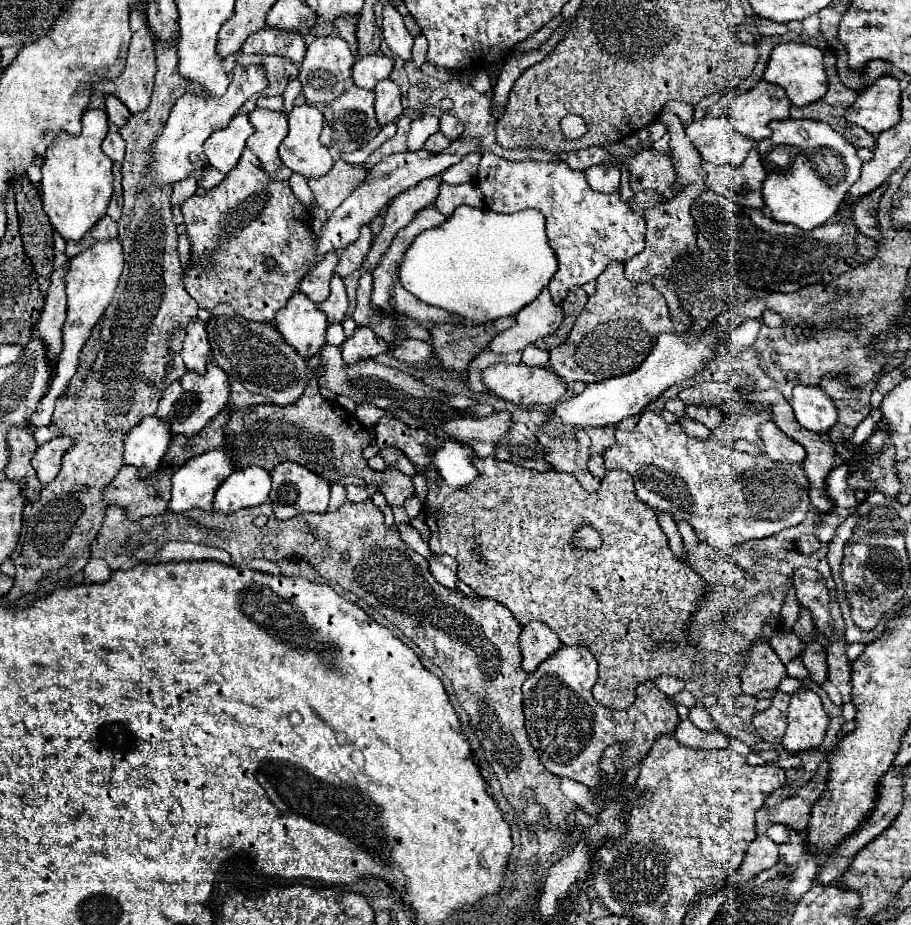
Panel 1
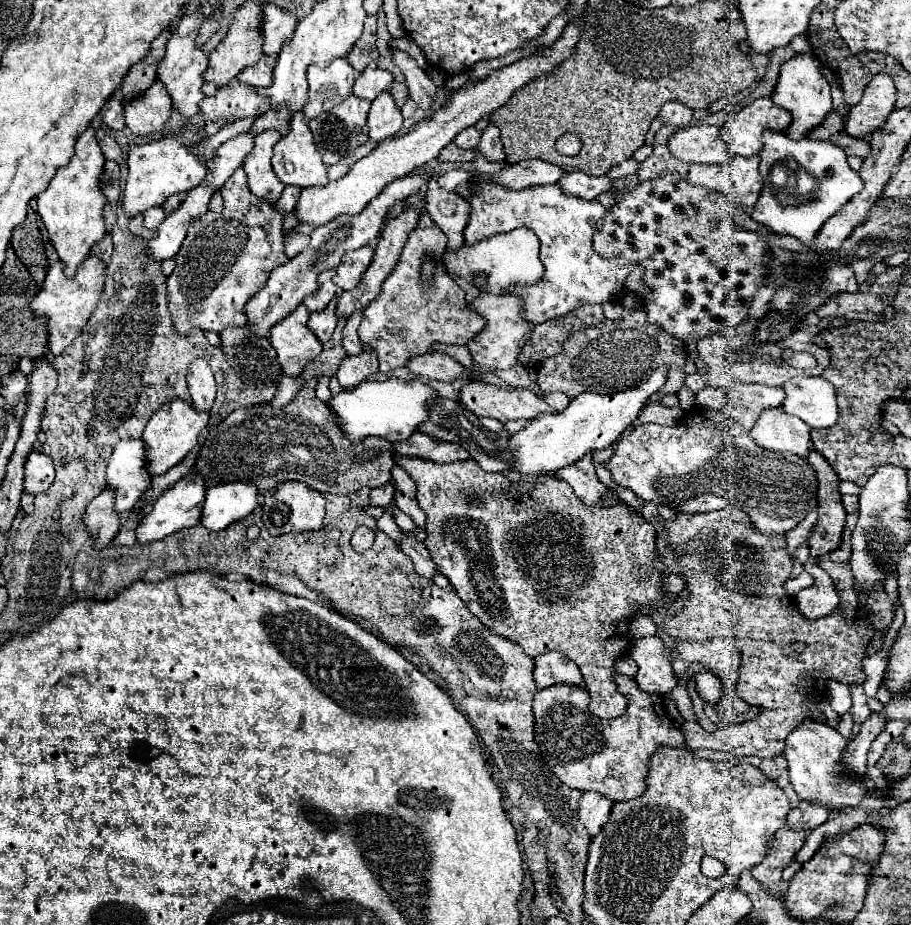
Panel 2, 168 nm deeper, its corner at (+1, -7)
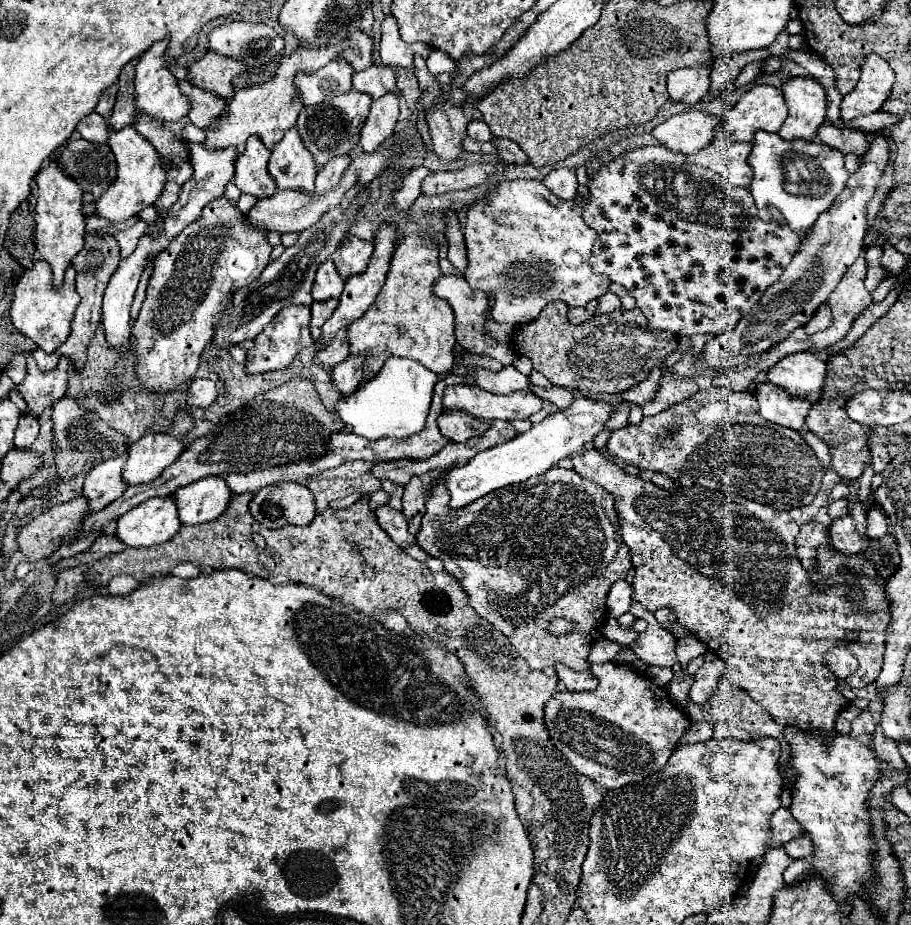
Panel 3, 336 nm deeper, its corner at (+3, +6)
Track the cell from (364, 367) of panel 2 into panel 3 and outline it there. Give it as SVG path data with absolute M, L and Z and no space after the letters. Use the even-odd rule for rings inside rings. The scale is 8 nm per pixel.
M348 356L348 360L340 362L332 372L332 380L344 396L354 392L364 380L364 356Z

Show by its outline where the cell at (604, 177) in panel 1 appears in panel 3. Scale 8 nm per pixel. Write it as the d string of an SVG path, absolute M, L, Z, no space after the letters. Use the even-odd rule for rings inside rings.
M556 168L542 182L562 200L570 200L578 194L578 178L574 168Z

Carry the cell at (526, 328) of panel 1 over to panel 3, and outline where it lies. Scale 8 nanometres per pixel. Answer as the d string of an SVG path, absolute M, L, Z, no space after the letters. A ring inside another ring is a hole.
M440 276L440 280L434 284L434 294L448 300L448 304L452 306L454 316L456 316L456 340L466 352L472 352L478 356L492 356L498 362L502 362L504 366L512 364L514 354L512 354L510 346L498 344L498 340L488 336L488 332L486 332L486 324L490 320L490 298L486 292L472 290L468 286L468 282L460 276Z

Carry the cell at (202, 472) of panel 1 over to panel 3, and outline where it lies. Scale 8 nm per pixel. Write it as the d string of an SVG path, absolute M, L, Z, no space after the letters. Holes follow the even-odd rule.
M154 496L118 518L116 536L132 548L154 546L170 540L180 530L178 508L172 496Z

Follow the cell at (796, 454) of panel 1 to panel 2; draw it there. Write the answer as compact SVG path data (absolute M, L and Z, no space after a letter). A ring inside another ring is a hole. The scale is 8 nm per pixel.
M780 407L764 409L750 431L750 437L764 449L792 451L804 457L810 451L810 427L798 417L786 415Z

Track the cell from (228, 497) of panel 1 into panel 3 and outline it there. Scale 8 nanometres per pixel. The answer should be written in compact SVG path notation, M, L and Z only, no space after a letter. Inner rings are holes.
M208 476L188 484L186 488L178 488L174 496L180 522L194 526L216 520L220 512L228 508L234 494L222 476Z

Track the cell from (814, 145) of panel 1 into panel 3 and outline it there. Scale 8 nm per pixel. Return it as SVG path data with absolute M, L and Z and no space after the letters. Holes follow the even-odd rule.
M756 132L754 148L748 156L748 164L754 170L750 194L762 220L768 220L770 208L776 208L794 232L806 232L812 228L816 218L828 210L836 196L846 188L848 170L844 168L844 154L836 148L828 148L820 142L808 140L784 140L772 132Z

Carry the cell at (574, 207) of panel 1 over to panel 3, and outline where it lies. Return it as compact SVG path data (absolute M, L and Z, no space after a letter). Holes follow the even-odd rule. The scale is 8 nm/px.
M504 180L464 212L464 242L468 250L464 280L470 288L484 290L492 298L492 318L496 322L514 326L528 324L536 320L550 300L562 300L568 306L584 306L608 292L612 280L592 272L588 264L596 232L584 224L584 204L588 204L588 196L582 196L578 202L560 200L554 192L548 192L540 180Z

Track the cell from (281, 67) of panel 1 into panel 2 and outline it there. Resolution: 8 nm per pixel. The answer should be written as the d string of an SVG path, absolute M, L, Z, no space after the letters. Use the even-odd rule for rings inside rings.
M234 79L226 89L218 89L214 97L204 97L200 101L200 113L208 121L238 121L262 115L268 109L270 107L266 105L266 101L260 101L260 97L254 93L254 87L242 85L238 79Z

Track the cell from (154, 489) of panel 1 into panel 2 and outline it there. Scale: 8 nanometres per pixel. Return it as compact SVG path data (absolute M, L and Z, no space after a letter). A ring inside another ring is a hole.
M104 489L96 499L90 501L82 521L94 539L94 549L104 549L120 529L120 515L114 513L114 495Z

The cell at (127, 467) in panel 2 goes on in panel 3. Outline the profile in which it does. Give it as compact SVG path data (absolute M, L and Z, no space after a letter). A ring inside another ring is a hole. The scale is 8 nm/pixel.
M128 454L104 460L86 474L84 496L90 502L90 512L102 510L106 504L114 502L120 494L124 494L124 490L128 488L128 484L124 484L122 478L124 460L128 460Z

